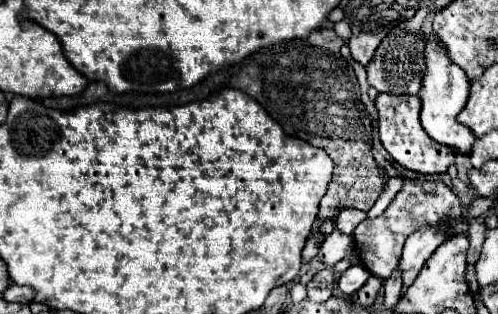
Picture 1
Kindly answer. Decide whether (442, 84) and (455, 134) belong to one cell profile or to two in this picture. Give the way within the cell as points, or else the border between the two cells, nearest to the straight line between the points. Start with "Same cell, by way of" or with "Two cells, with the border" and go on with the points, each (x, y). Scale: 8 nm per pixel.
Same cell, by way of (445, 126)

